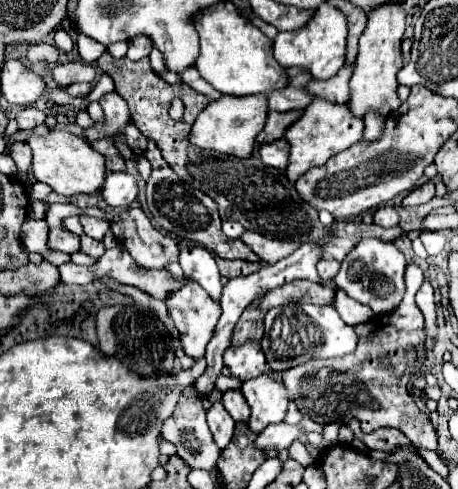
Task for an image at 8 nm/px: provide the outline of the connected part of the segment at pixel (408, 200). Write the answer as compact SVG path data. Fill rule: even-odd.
M425 182L423 186L415 188L411 194L407 194L403 198L403 206L419 206L429 202L435 196L435 184L433 182Z

